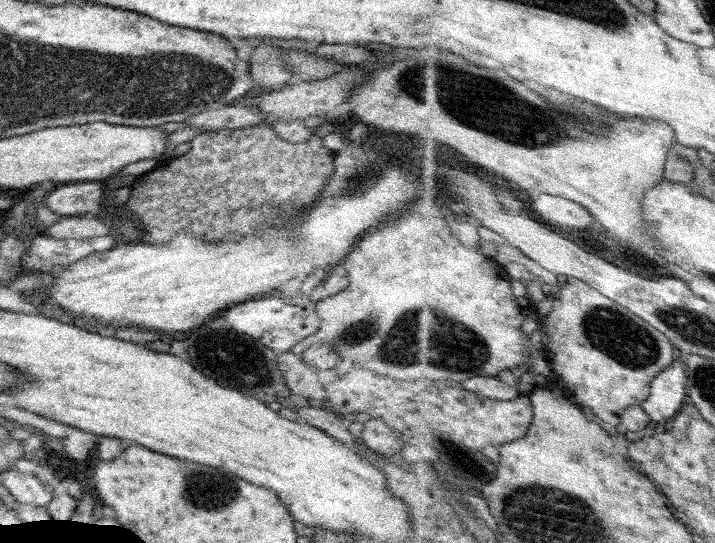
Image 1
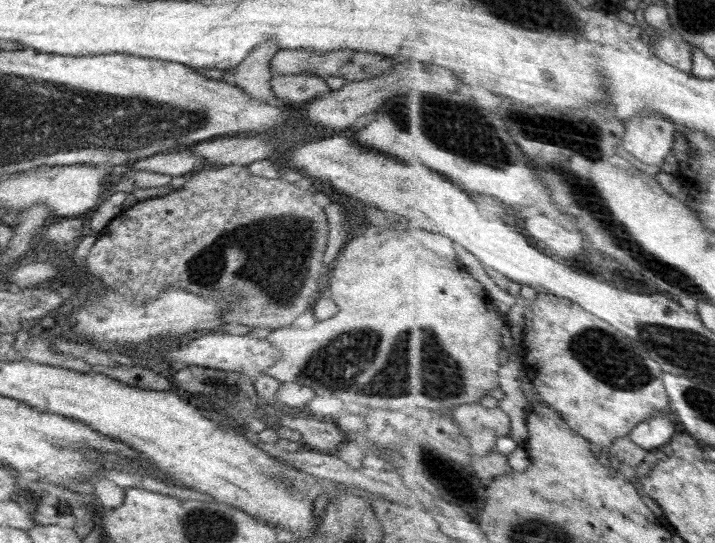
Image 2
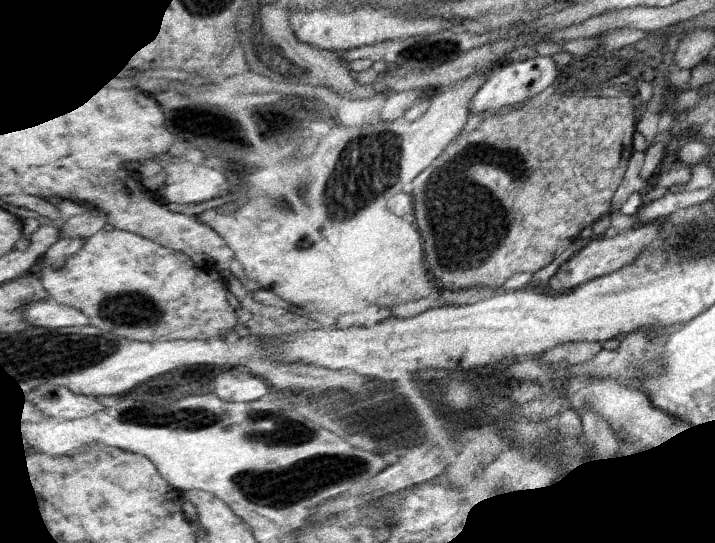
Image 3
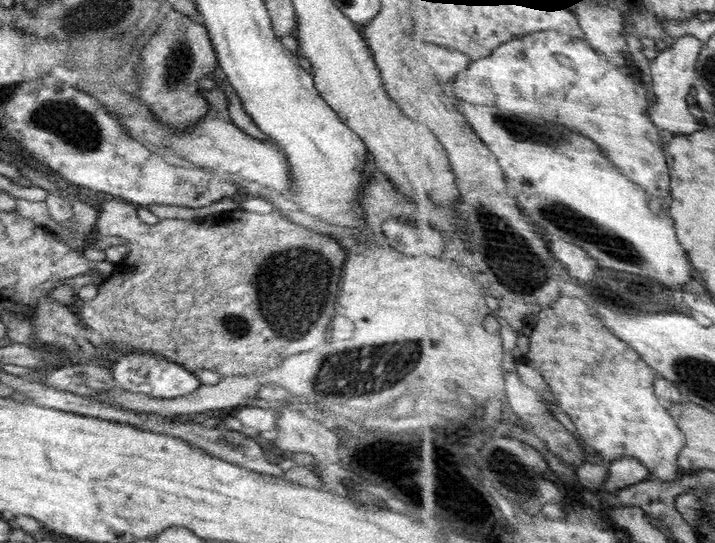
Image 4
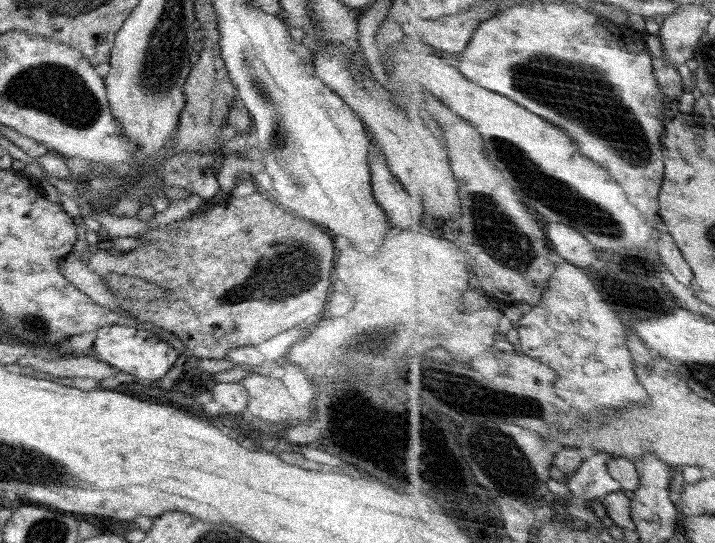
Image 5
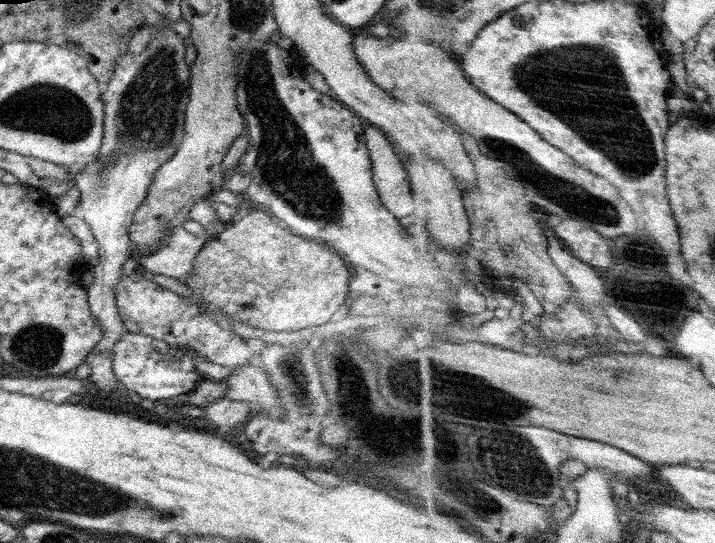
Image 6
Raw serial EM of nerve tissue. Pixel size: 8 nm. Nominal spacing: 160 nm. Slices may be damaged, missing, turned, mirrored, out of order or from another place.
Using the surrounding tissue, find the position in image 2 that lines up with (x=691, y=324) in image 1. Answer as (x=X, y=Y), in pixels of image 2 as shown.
(x=681, y=344)

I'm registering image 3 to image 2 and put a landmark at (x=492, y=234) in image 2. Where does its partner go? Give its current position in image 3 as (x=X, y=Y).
(x=298, y=353)

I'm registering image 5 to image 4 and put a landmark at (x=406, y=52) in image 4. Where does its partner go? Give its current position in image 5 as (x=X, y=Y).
(x=401, y=30)

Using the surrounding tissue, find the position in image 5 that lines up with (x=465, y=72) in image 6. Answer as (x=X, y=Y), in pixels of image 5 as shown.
(x=466, y=70)

